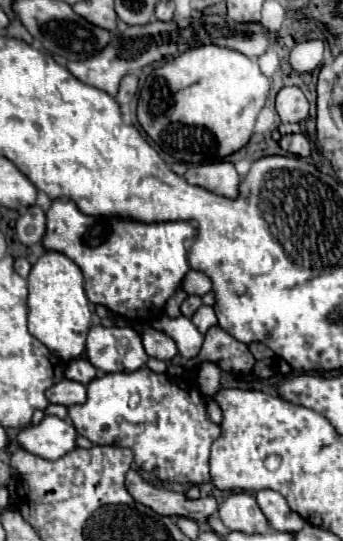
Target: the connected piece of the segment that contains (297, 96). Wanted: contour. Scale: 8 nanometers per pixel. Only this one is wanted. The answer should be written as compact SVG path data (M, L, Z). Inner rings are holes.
M285 86L277 94L277 112L281 122L301 122L309 114L309 102L297 86Z

